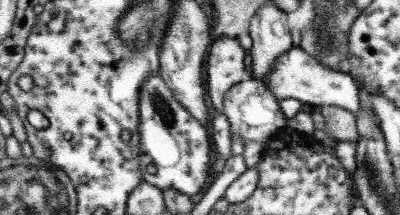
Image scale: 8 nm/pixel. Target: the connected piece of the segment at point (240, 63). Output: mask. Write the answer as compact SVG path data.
M222 34L214 40L205 64L208 65L208 95L216 111L224 113L228 91L251 79L246 73L249 60L248 50L238 39Z

